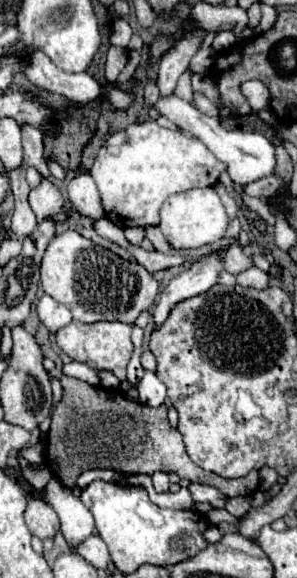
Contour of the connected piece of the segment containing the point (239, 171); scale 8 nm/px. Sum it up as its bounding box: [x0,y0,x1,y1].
[154,94,276,186]

